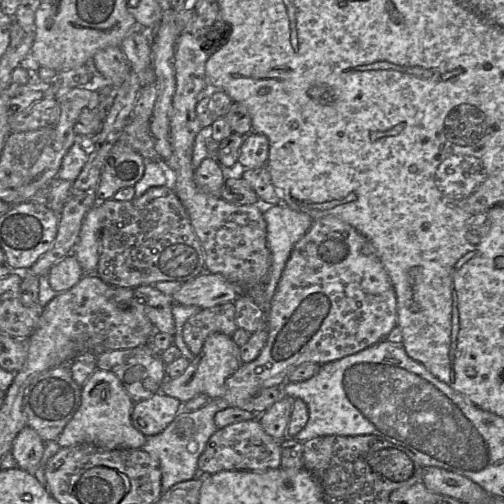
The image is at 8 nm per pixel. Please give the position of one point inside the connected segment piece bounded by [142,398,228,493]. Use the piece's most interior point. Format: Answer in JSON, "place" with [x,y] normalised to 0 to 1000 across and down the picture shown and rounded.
{"place":[353,887]}

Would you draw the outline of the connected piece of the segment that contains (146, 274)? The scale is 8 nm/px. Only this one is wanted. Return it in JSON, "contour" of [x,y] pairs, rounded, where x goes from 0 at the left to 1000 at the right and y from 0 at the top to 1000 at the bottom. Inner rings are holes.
{"contour":[[[310,369],[256,399],[220,393],[200,403],[196,518],[188,544],[222,567],[270,571],[321,558],[361,563],[409,538],[407,504],[381,450],[373,423],[343,373]]]}

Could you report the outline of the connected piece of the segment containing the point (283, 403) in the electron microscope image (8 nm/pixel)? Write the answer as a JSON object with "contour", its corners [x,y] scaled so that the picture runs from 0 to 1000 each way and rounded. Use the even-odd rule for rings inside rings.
{"contour":[[[563,784],[554,796],[528,812],[514,829],[526,857],[560,879],[569,865],[585,790]]]}

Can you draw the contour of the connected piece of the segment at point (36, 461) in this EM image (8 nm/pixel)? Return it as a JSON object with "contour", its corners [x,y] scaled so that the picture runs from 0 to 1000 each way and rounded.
{"contour":[[[54,843],[28,873],[22,899],[38,929],[67,940],[81,925],[87,889],[81,867]]]}

